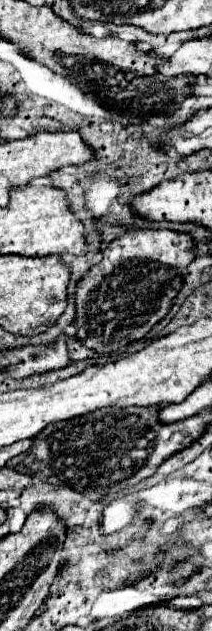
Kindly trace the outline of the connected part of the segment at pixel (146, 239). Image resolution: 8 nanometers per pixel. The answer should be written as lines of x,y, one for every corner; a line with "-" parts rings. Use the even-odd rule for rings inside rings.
132,228
112,240
102,260
78,282
76,336
96,352
112,352
140,340
160,322
182,286
182,272
194,260
194,238
186,232

